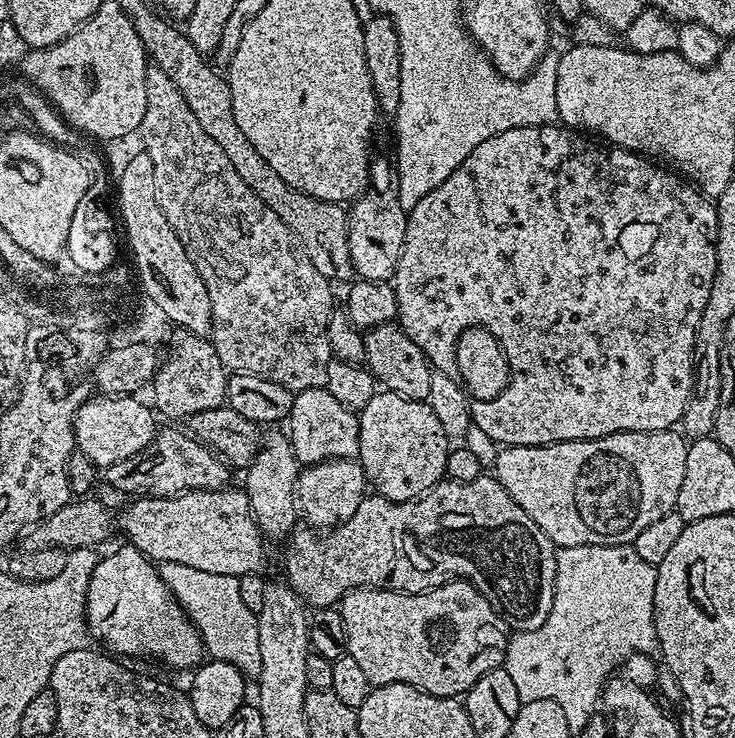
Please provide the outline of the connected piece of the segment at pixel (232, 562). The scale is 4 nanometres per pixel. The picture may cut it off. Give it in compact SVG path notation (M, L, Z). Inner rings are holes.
M239 487L195 488L176 496L141 496L133 499L118 512L118 528L124 531L129 545L153 562L194 566L194 570L206 570L206 574L226 574L242 577L260 572L264 564L266 537L256 525L248 493Z

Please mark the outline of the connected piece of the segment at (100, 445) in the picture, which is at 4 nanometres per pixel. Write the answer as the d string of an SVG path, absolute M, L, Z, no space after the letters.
M96 394L88 399L76 412L76 446L82 454L103 470L114 462L122 462L122 458L130 458L147 446L158 431L157 417L153 409L142 401L135 400L135 395L114 396Z

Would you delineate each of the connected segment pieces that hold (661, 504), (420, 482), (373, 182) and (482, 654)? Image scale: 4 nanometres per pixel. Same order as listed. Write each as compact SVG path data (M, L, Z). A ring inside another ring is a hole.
M679 431L619 432L606 438L571 440L542 446L501 447L496 454L494 475L500 485L538 522L557 548L631 544L646 530L674 511L682 474L686 474L689 441Z
M377 391L364 408L359 409L359 464L371 491L401 504L415 500L445 479L450 439L443 432L437 415L422 400L411 400L396 392Z
M391 159L371 161L370 187L351 201L347 213L353 273L362 280L391 281L402 254L408 221L408 213L396 197L396 173Z
M451 580L430 592L417 593L355 588L340 599L338 607L346 626L347 655L358 662L373 686L409 684L435 696L456 698L469 692L482 674L501 667L508 649L510 632L501 613L466 580Z

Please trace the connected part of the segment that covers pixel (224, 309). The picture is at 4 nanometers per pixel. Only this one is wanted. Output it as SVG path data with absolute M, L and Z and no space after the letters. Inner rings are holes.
M155 66L149 67L146 74L146 114L140 123L138 136L144 139L142 151L147 154L150 163L154 166L154 194L158 198L158 206L162 206L162 214L166 214L166 222L170 222L170 226L174 226L174 234L178 234L190 262L194 262L194 270L198 270L202 282L206 282L206 294L210 294L210 310L212 311L210 339L218 358L221 359L227 371L232 374L248 372L251 376L266 378L270 382L278 382L283 388L289 388L293 394L311 388L325 387L328 382L328 365L334 359L328 337L328 319L331 318L334 311L334 305L332 305L333 285L318 272L317 267L312 265L310 258L296 241L296 235L290 230L290 226L286 226L286 222L282 222L282 218L278 218L278 214L274 214L274 210L265 206L262 198L258 198L258 194L254 194L254 190L250 190L246 186L246 182L242 182L242 178L238 178L238 170L234 170L234 166L230 166L230 158L226 158L226 154L222 154L222 146L218 146L218 142L214 142L214 138L210 138L210 134L206 134L206 130L202 130L198 118L194 118L194 114L190 114L190 106L186 106L186 98L182 98L182 90L178 90L178 86L174 86L174 82L170 82L167 74Z

